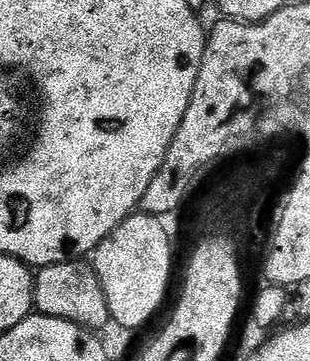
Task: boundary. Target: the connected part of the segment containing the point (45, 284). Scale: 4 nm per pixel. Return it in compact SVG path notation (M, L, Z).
M69 260L65 264L50 264L34 273L34 311L41 316L52 316L73 322L88 330L100 330L112 323L109 302L105 302L105 290L90 263Z

